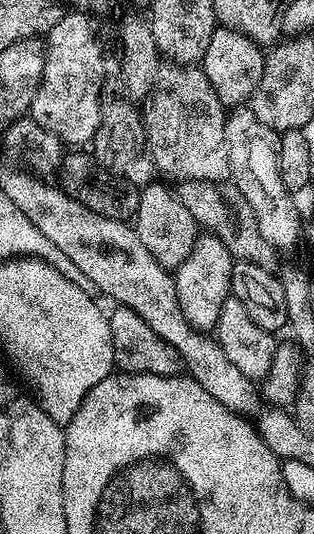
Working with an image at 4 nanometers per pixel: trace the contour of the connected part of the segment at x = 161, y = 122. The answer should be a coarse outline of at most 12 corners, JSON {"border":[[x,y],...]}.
{"border":[[162,64],[143,102],[169,178],[230,177],[226,107],[197,64]]}

